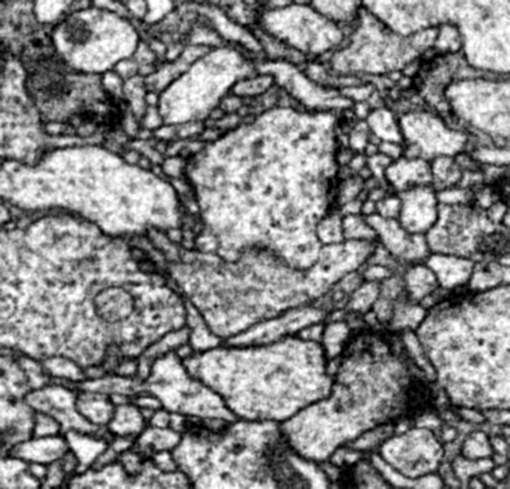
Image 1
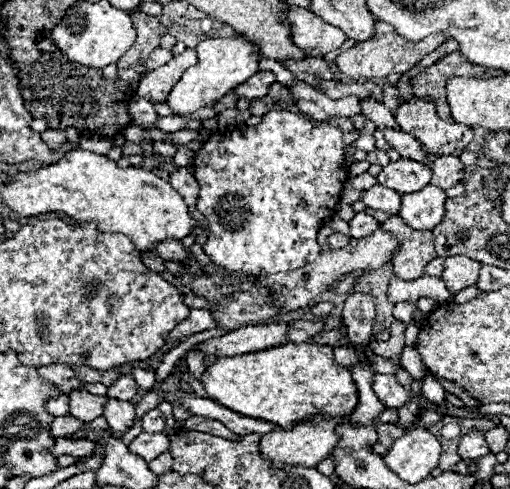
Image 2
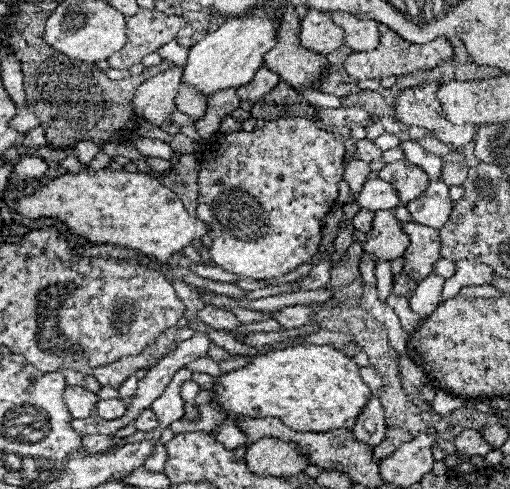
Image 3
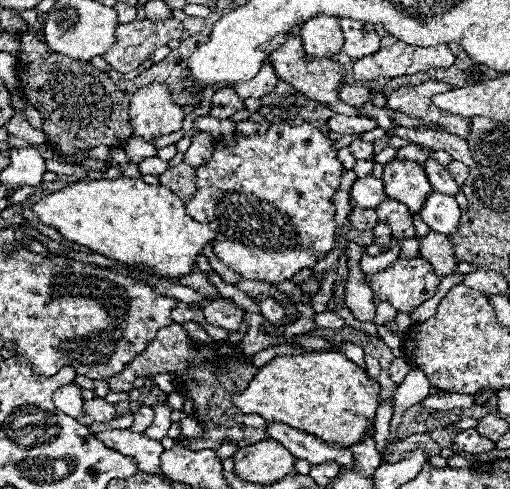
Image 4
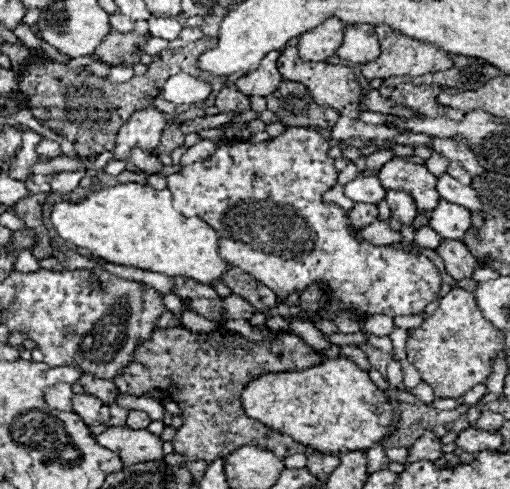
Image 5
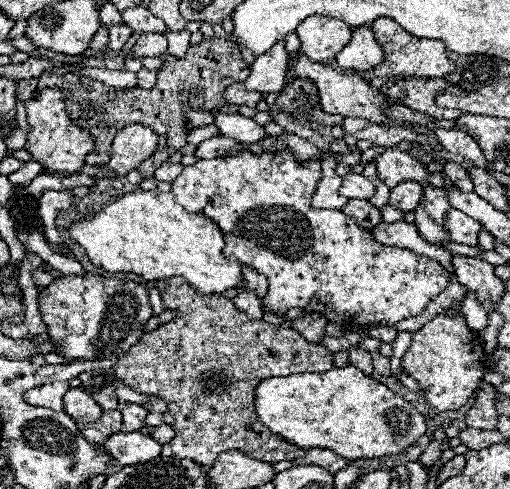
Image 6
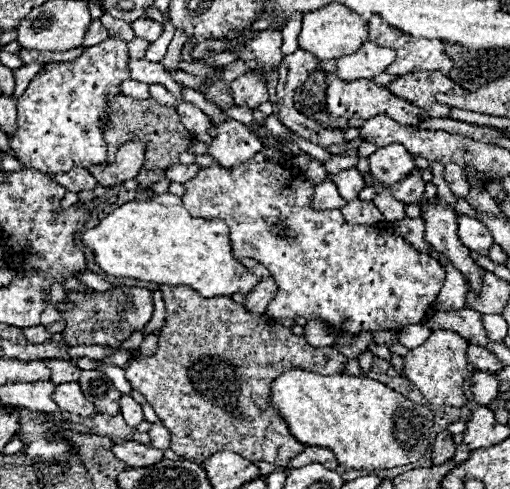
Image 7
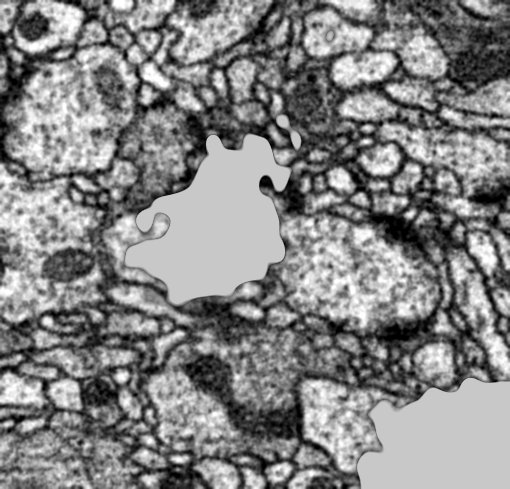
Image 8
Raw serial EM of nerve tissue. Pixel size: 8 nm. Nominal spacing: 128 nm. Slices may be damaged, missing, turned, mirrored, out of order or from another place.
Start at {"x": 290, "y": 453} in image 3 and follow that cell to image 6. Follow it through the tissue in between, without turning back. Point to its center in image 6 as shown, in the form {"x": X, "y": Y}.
{"x": 233, "y": 472}

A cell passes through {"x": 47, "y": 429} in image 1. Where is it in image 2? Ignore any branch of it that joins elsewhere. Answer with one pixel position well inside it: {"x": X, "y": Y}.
{"x": 63, "y": 428}

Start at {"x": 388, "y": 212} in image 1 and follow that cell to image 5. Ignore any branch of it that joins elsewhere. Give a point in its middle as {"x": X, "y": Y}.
{"x": 364, "y": 189}

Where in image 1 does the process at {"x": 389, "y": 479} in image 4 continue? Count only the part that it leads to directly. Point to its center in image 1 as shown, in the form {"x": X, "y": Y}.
{"x": 417, "y": 454}

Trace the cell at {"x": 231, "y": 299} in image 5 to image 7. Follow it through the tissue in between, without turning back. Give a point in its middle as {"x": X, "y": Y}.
{"x": 258, "y": 301}

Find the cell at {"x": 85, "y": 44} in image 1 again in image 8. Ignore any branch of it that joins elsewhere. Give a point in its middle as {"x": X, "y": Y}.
{"x": 42, "y": 25}

